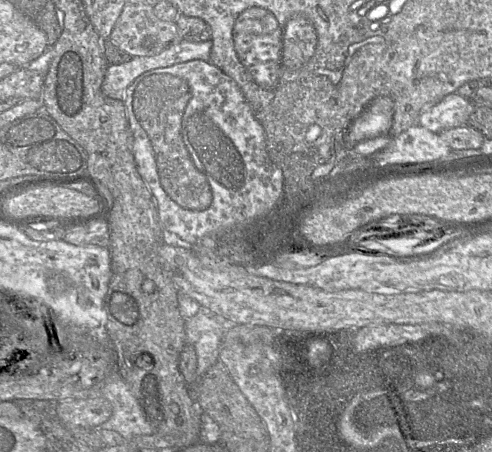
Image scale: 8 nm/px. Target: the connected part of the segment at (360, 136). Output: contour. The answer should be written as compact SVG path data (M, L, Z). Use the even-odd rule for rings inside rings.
M382 97L381 100L366 108L350 125L345 141L354 147L359 142L373 139L380 135L387 135L393 115L393 102L389 97Z

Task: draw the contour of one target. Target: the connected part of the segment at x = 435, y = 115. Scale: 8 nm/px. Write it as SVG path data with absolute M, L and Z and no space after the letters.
M458 93L445 96L440 102L424 111L418 125L434 133L446 129L467 125L474 111L474 104L470 98L465 98Z

